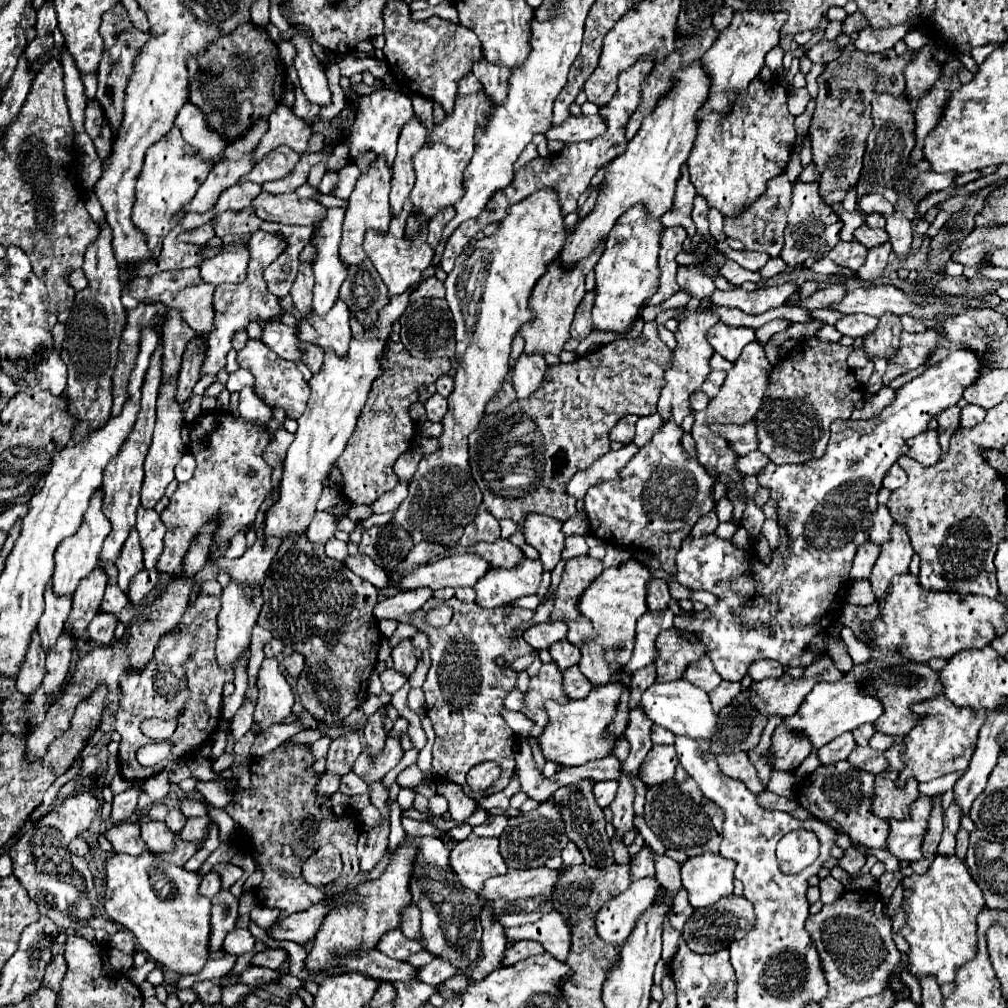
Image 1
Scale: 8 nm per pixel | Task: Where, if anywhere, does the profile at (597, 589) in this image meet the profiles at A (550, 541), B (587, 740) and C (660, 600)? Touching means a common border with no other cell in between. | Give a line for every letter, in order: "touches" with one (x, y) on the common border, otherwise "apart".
A: apart
B: touches (602, 685)
C: touches (645, 595)

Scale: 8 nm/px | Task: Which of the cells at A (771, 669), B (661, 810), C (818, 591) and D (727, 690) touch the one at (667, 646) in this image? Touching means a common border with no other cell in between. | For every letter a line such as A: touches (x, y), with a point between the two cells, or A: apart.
A: apart
B: apart
C: touches (691, 639)
D: apart

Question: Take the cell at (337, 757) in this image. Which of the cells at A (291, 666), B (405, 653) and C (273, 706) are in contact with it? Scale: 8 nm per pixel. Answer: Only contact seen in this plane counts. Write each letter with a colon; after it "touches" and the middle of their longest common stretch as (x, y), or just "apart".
A: apart
B: apart
C: apart

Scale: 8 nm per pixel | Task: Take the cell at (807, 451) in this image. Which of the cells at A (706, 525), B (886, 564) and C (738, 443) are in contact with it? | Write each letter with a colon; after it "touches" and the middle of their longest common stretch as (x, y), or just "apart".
A: apart
B: apart
C: touches (756, 434)

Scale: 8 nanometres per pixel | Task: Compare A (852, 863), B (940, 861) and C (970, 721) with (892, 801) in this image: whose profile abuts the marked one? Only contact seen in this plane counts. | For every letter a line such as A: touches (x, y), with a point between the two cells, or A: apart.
A: apart
B: apart
C: touches (913, 777)

